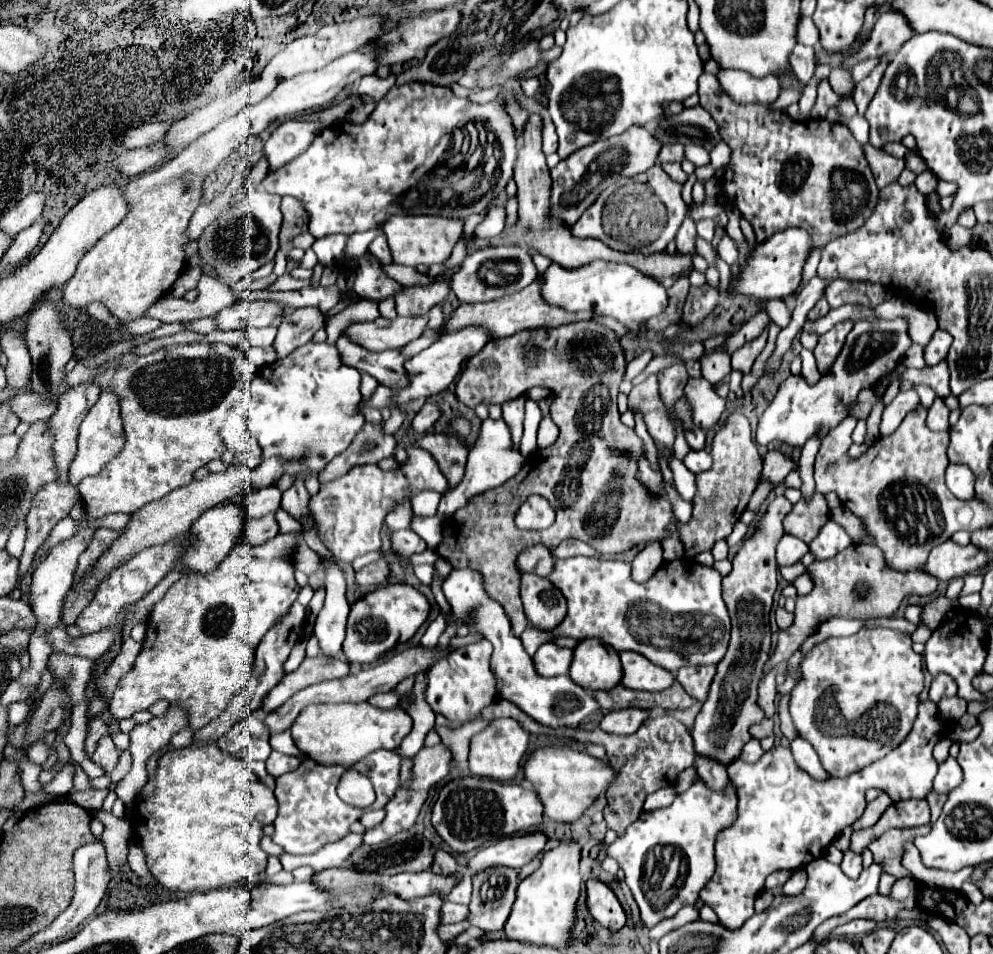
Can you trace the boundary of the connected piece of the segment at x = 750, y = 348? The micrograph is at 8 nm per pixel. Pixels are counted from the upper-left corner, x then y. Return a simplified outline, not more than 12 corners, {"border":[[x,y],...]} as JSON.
{"border":[[767,328],[731,354],[731,366],[749,374],[767,342]]}

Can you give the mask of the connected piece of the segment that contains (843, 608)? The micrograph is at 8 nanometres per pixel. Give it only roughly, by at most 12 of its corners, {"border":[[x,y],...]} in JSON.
{"border":[[851,544],[807,566],[767,672],[829,618],[893,616],[935,578],[887,566],[877,546]]}

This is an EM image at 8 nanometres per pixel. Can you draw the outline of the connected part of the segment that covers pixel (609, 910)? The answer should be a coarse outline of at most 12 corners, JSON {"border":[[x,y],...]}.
{"border":[[587,880],[587,908],[609,930],[625,926],[617,896],[599,880]]}

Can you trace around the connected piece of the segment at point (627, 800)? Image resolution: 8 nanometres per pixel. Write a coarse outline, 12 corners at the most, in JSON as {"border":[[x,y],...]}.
{"border":[[673,716],[647,720],[631,738],[599,728],[565,736],[601,744],[615,778],[607,828],[623,836],[643,800],[675,786],[695,760]]}

